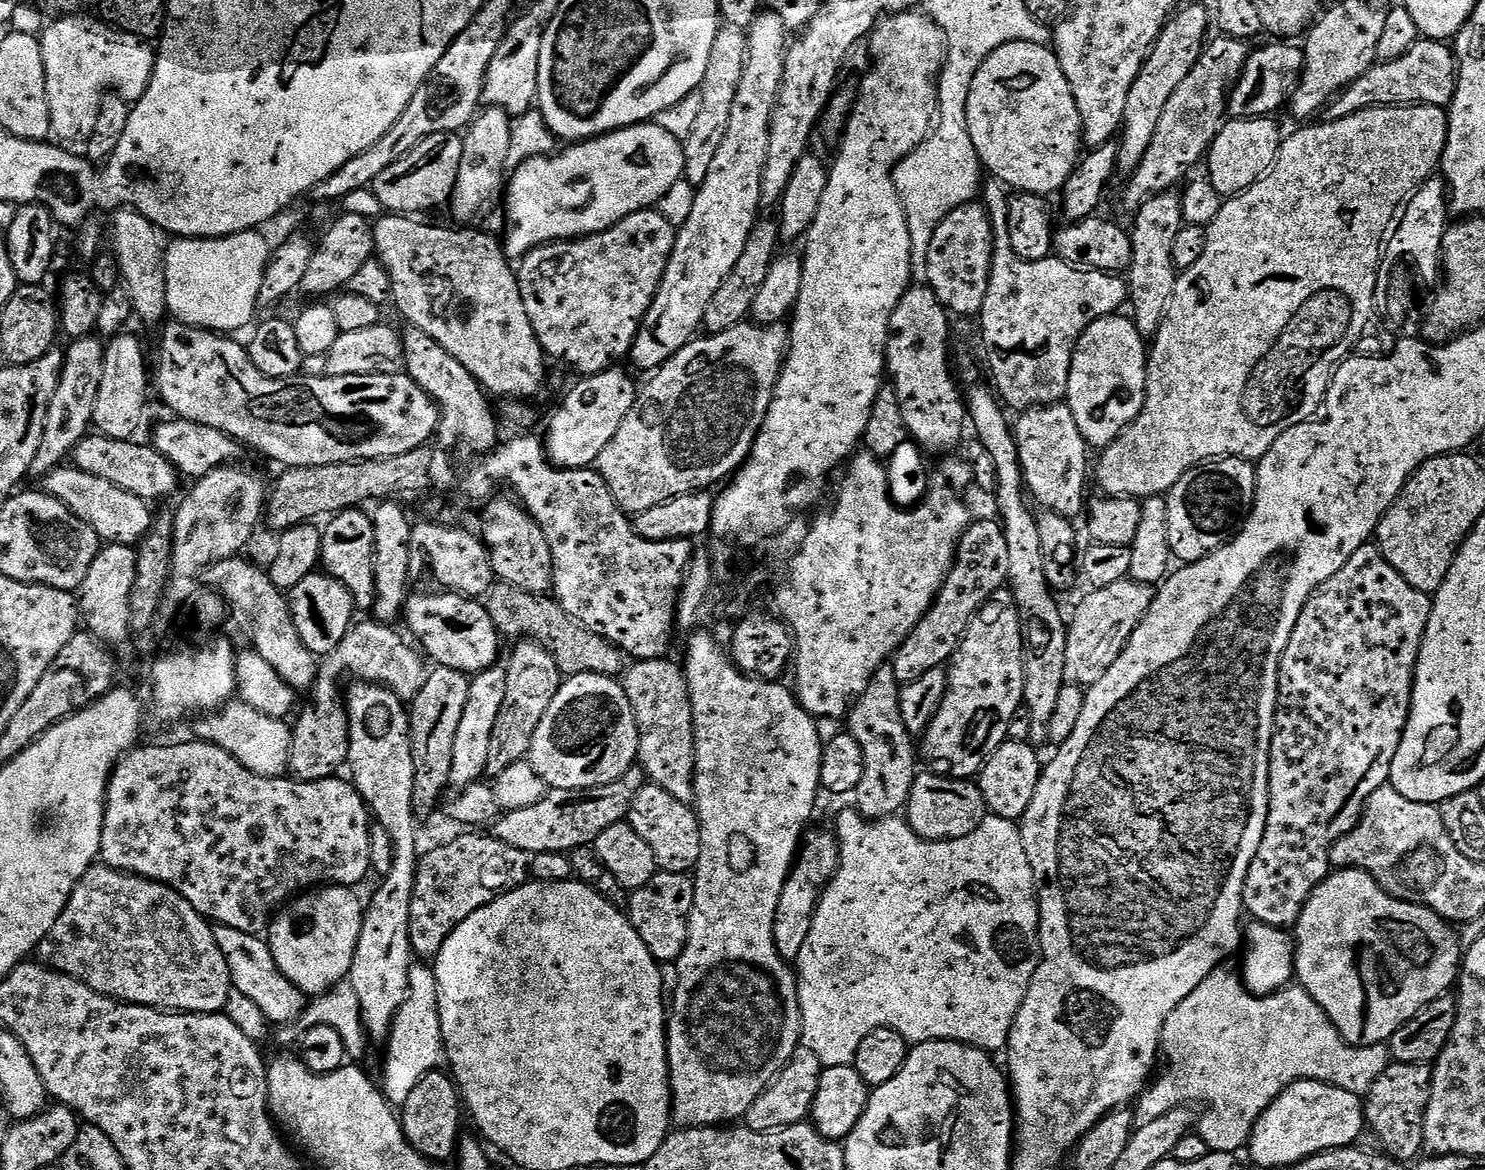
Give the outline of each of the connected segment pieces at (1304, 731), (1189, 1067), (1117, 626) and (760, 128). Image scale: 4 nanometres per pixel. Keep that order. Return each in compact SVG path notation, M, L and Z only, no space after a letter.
M1375 543L1363 544L1361 548L1322 586L1309 596L1300 611L1298 622L1288 639L1286 650L1280 655L1280 675L1276 678L1276 726L1272 730L1272 745L1268 751L1268 821L1264 827L1264 837L1258 846L1255 858L1250 862L1244 879L1242 908L1252 915L1253 921L1269 924L1275 928L1291 929L1302 914L1304 904L1310 894L1330 874L1330 845L1333 843L1332 823L1340 816L1340 811L1348 804L1348 799L1356 792L1356 787L1372 772L1372 767L1383 758L1384 752L1395 752L1408 725L1408 715L1412 713L1412 687L1416 681L1416 663L1422 646L1424 631L1430 618L1432 601L1429 593L1419 592L1394 566L1386 562Z
M1224 971L1210 973L1166 1018L1160 1035L1160 1051L1163 1063L1165 1060L1168 1065L1159 1069L1158 1075L1139 1097L1134 1108L1137 1125L1154 1122L1154 1118L1162 1118L1162 1114L1170 1114L1175 1108L1205 1104L1212 1111L1209 1116L1198 1120L1198 1132L1200 1128L1205 1149L1236 1154L1243 1144L1245 1147L1251 1141L1260 1116L1291 1084L1300 1080L1321 1080L1335 1088L1367 1094L1372 1083L1388 1069L1390 1053L1387 1043L1353 1048L1340 1037L1318 1002L1314 1002L1312 995L1303 988L1289 986L1270 996L1256 996L1248 991L1237 973L1235 976Z
M1127 578L1106 586L1105 589L1091 589L1089 596L1076 608L1067 625L1066 666L1064 679L1072 686L1087 686L1098 682L1101 672L1122 654L1134 630L1150 610L1153 589L1147 584L1137 584Z
M769 10L760 13L748 30L749 48L747 66L744 69L742 82L739 84L738 94L735 95L731 120L726 126L726 138L722 138L722 146L718 146L718 154L714 154L714 162L710 162L710 174L706 174L704 183L699 185L694 198L694 210L690 218L676 233L676 245L672 251L672 258L666 268L666 274L652 308L644 316L644 323L640 325L640 333L632 343L630 360L640 368L659 370L668 363L668 359L678 350L692 343L699 329L704 323L706 306L710 306L710 298L718 294L722 282L734 270L738 258L749 251L748 239L752 236L752 227L756 224L756 215L762 212L760 191L762 190L762 174L766 166L766 156L770 150L770 128L774 106L777 104L781 82L784 80L784 68L787 60L787 49L790 44L789 29L782 18Z

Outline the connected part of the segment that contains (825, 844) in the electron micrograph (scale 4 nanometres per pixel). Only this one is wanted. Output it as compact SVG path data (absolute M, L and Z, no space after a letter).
M831 831L811 832L803 837L802 847L788 874L788 881L782 886L782 898L778 898L778 910L774 914L774 942L778 946L778 954L789 962L798 958L806 942L806 934L810 934L820 893L840 865L840 848L836 845L835 835Z

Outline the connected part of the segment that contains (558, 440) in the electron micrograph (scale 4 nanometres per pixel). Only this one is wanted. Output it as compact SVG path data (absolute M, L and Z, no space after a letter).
M613 366L606 372L585 375L565 394L560 409L548 424L548 437L542 440L555 467L592 468L610 438L618 434L618 426L622 426L626 414L636 405L638 395L638 384L618 369Z

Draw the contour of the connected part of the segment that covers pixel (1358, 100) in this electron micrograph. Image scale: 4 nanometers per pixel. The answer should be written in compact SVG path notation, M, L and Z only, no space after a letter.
M1421 38L1415 46L1402 58L1397 60L1386 60L1373 64L1372 69L1364 74L1349 88L1345 88L1326 109L1327 119L1341 120L1355 112L1361 112L1367 108L1379 108L1381 106L1407 106L1410 104L1429 104L1444 108L1451 105L1456 96L1456 82L1458 79L1458 61L1456 53L1445 41L1429 40Z

